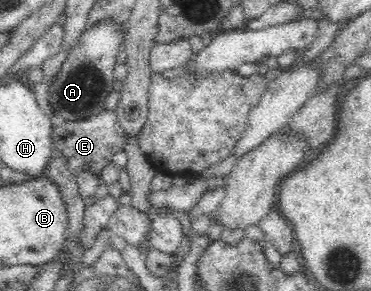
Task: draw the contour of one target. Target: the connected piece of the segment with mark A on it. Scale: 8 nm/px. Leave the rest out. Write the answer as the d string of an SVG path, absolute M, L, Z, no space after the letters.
M105 19L105 21L99 21L99 23L89 26L81 34L79 43L75 44L72 49L68 51L67 57L61 64L60 70L52 79L52 85L49 91L49 105L51 105L51 109L53 109L53 117L51 118L51 125L53 127L58 125L59 122L85 119L105 110L104 101L113 90L113 83L115 81L113 76L113 66L117 61L115 56L118 51L122 50L124 33L125 31L123 31L123 33L120 32L120 27L118 27L112 19Z

